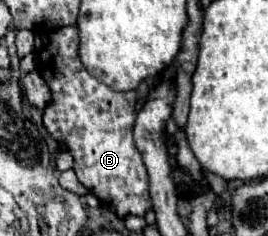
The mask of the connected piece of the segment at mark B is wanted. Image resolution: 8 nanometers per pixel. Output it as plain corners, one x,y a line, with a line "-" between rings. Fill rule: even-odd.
61,27
51,33
49,45
37,55
37,69
47,79
53,93
53,103
45,107
43,123
57,141
65,141
69,145
69,153
75,159
73,171
77,173
77,179
105,207
109,207
119,217
145,215
145,211
151,207
151,199
147,191
147,169
133,145
135,101
131,101
131,95
113,91
103,81
89,75
79,61
77,49
77,29
-
83,113
89,113
85,123

